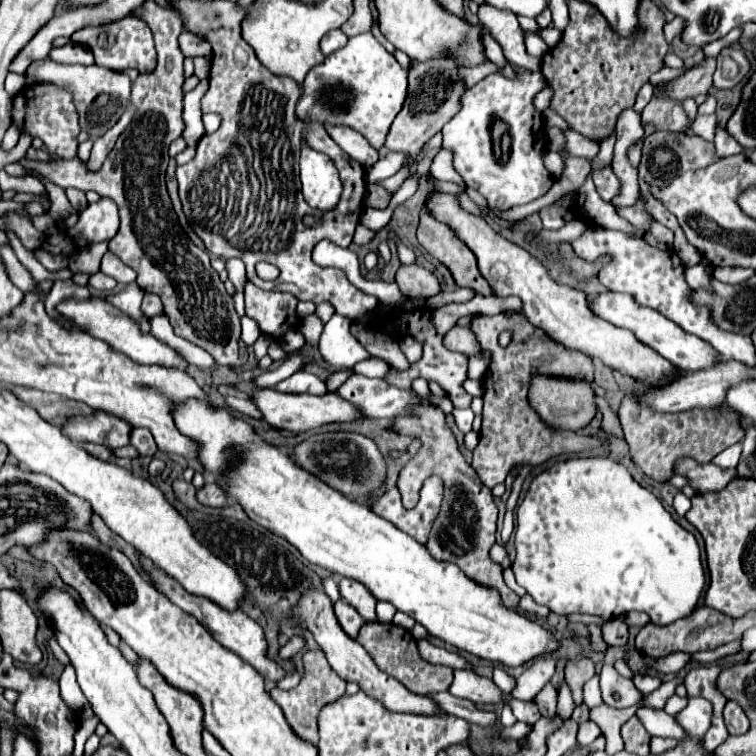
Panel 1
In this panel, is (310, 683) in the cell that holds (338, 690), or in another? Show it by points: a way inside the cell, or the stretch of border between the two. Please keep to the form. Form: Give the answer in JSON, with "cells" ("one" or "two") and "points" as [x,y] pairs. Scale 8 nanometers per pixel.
{"cells":"one","points":[[326,679]]}

